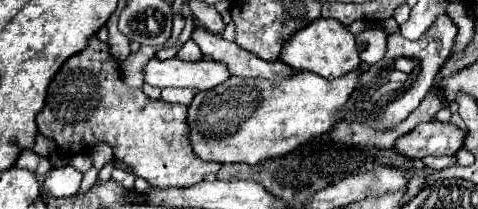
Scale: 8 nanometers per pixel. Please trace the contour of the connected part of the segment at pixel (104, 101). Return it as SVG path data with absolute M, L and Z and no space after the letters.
M96 36L90 40L88 48L64 62L60 72L54 76L48 96L46 96L46 106L36 118L38 132L58 144L58 150L62 150L68 156L82 154L94 144L106 142L114 150L114 158L124 162L126 166L132 168L132 172L144 180L148 180L152 186L158 188L186 188L192 184L198 184L204 180L208 172L218 172L220 164L216 162L204 162L198 156L194 156L194 150L190 148L190 128L186 124L186 106L182 104L168 104L164 100L152 102L146 98L142 90L130 88L122 82L118 64L110 56L108 44L100 42Z

